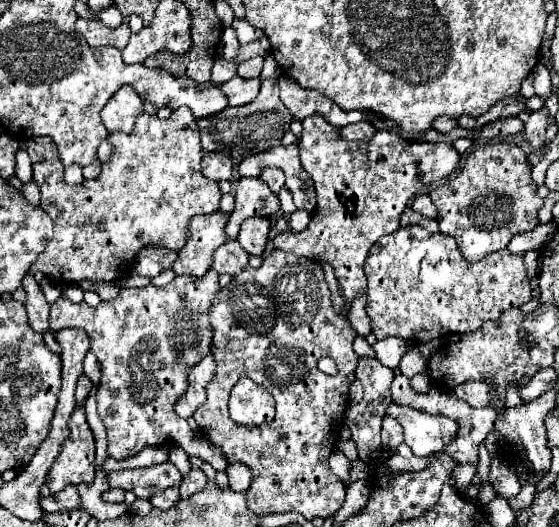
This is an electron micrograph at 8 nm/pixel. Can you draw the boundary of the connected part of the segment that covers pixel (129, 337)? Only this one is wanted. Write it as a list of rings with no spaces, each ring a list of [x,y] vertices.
[[[210,269],[200,281],[176,277],[166,287],[120,289],[112,301],[98,307],[58,299],[50,309],[50,331],[84,329],[100,365],[98,415],[108,433],[108,455],[126,459],[144,447],[160,447],[176,439],[190,457],[200,457],[216,471],[224,471],[228,461],[224,453],[207,439],[195,440],[186,419],[180,419],[174,405],[188,389],[188,369],[208,353],[212,329],[208,305],[218,293],[218,273]]]

